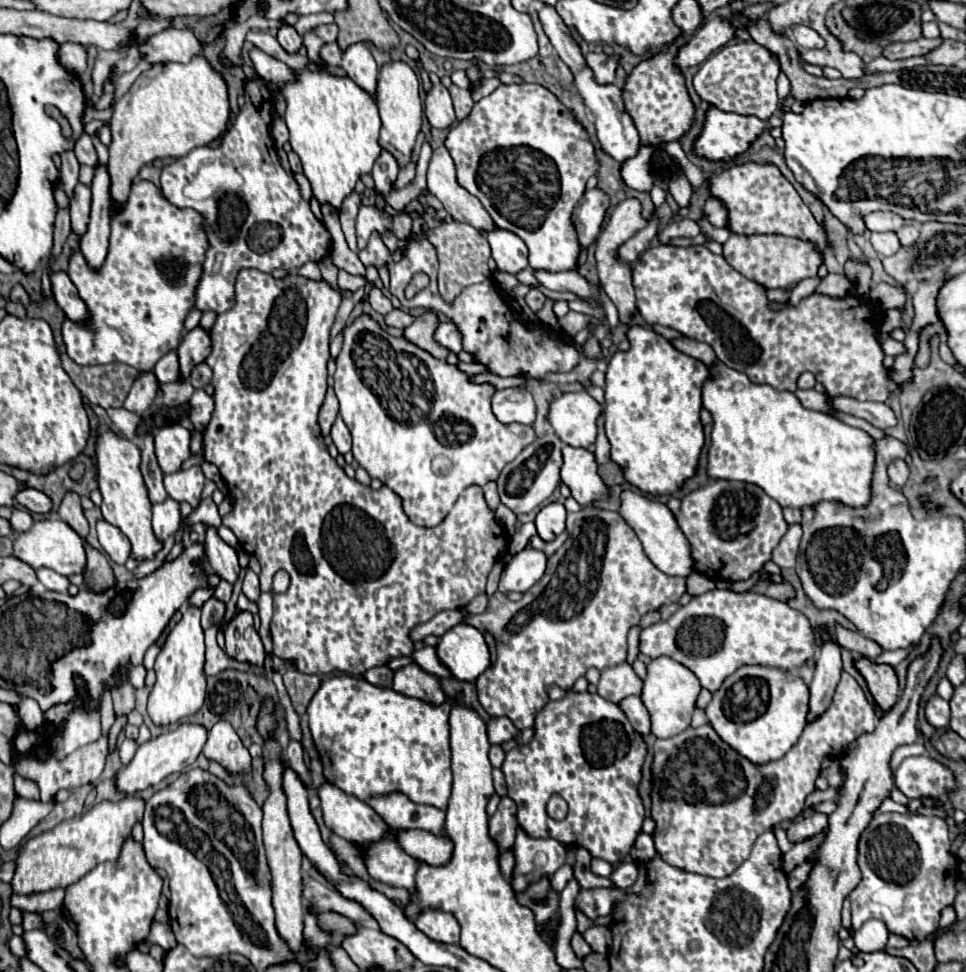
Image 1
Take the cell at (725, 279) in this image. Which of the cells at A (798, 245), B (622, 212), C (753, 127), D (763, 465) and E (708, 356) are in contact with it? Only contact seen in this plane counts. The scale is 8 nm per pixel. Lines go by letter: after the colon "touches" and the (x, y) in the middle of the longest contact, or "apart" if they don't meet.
A: touches (742, 274)
B: touches (633, 287)
C: apart
D: touches (752, 380)
E: touches (706, 343)

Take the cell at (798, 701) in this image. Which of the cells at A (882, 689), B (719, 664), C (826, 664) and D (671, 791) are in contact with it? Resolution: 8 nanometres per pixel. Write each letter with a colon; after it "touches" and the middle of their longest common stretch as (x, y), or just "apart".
A: apart
B: touches (755, 665)
C: touches (807, 703)
D: touches (744, 756)

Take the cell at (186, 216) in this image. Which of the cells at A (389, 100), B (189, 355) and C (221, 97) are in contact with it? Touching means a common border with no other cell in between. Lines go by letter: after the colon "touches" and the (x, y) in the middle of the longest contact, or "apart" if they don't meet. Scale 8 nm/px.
A: apart
B: touches (180, 340)
C: touches (126, 196)

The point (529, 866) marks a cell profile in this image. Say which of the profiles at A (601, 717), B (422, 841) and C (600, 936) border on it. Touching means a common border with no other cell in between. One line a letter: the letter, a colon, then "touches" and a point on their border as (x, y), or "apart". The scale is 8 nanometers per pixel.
A: touches (541, 837)
B: apart
C: apart

